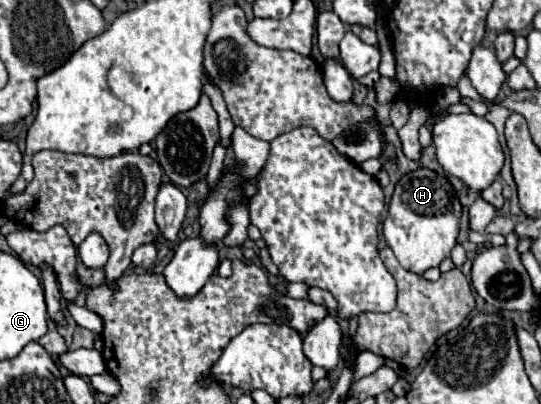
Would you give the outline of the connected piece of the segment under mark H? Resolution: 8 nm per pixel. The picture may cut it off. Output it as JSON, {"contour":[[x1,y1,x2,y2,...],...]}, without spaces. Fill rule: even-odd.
{"contour":[[419,168,397,182,387,218,383,220,383,236,405,270,423,274,427,268,439,266,441,260,449,256,457,242,459,218,461,202,447,178,437,176,433,170]]}

